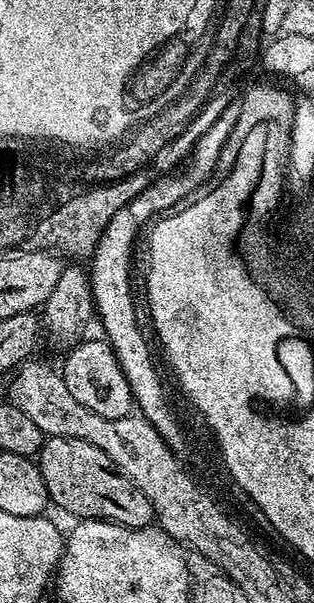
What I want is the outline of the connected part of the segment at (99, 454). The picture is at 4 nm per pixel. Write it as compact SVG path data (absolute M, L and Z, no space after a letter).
M46 437L42 442L42 452L36 458L36 464L46 484L46 495L74 519L101 519L113 521L116 525L127 525L130 529L145 529L155 520L154 509L146 496L128 480L125 475L112 467L100 447L92 447L92 443L84 443L80 439L64 439L63 437Z

